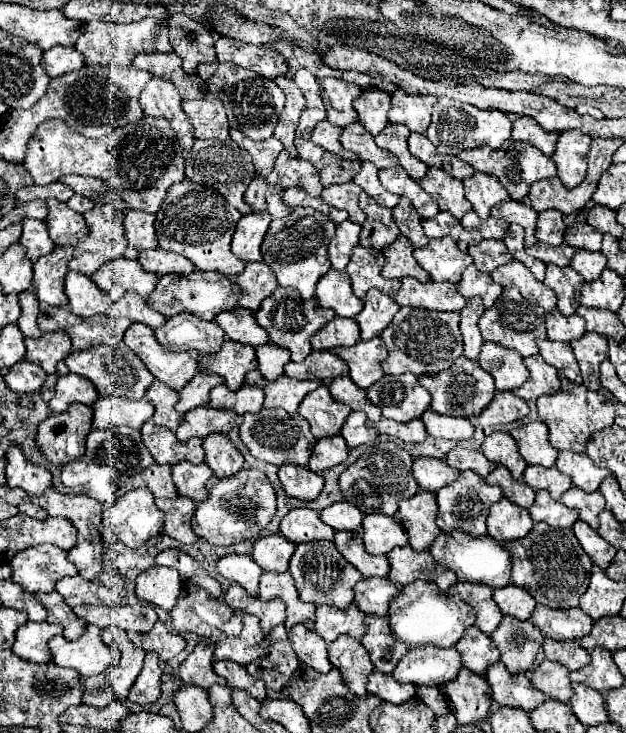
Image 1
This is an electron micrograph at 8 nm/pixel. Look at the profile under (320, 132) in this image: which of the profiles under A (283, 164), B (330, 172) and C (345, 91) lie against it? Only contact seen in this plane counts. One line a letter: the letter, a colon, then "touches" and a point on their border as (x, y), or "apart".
A: apart
B: touches (332, 153)
C: touches (334, 124)

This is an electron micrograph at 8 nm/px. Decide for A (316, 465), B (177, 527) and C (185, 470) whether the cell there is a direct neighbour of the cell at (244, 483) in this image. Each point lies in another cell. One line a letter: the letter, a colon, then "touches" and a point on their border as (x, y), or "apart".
A: apart
B: touches (190, 522)
C: touches (206, 491)

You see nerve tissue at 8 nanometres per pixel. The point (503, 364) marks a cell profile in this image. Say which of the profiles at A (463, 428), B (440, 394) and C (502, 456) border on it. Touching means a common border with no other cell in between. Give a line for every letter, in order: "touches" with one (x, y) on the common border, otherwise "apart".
A: apart
B: touches (489, 374)
C: apart

